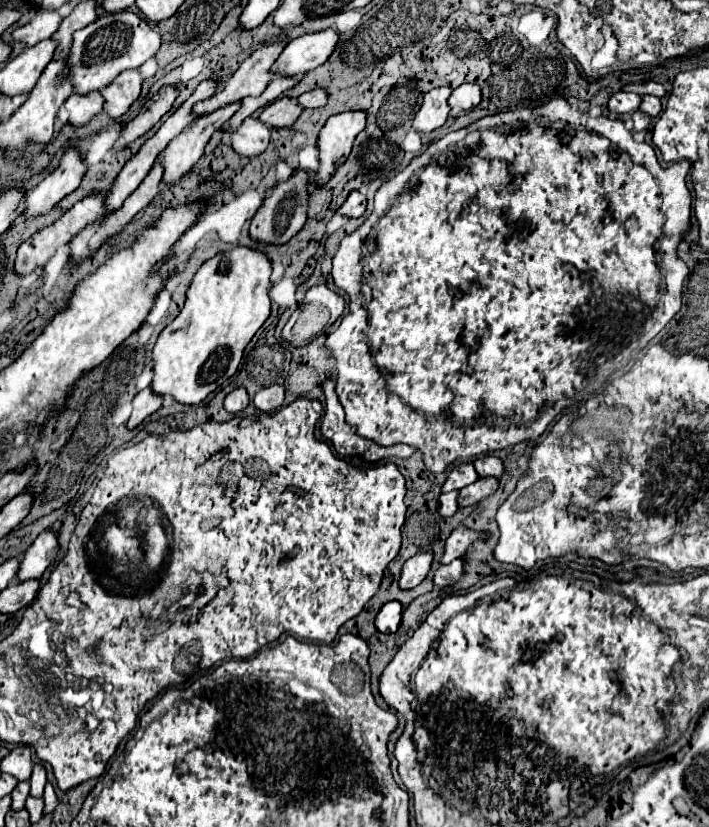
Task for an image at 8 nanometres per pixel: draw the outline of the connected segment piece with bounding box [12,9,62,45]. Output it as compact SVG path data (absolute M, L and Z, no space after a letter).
M40 9L36 13L36 17L28 25L18 27L12 37L14 37L14 41L24 41L26 45L36 45L44 39L50 39L60 23L62 23L62 15L58 11Z

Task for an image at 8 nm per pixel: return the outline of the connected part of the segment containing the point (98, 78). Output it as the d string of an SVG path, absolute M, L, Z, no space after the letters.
M130 11L102 15L88 27L74 33L74 43L68 55L70 79L74 83L74 93L86 95L96 89L104 89L114 81L124 69L136 69L146 59L154 57L160 49L160 33L152 29L142 17Z

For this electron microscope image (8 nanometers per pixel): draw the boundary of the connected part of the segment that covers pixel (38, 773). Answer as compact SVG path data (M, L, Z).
M34 765L32 777L30 777L30 795L34 795L34 797L42 795L44 785L46 785L46 771L42 765Z

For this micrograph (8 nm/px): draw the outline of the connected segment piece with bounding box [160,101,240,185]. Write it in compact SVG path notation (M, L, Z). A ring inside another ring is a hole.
M240 101L228 103L214 113L198 117L186 131L182 131L178 137L170 141L166 151L160 155L162 165L166 167L162 183L174 185L184 173L188 173L194 163L202 157L206 143L210 141L212 133L222 129L222 125L240 109Z

